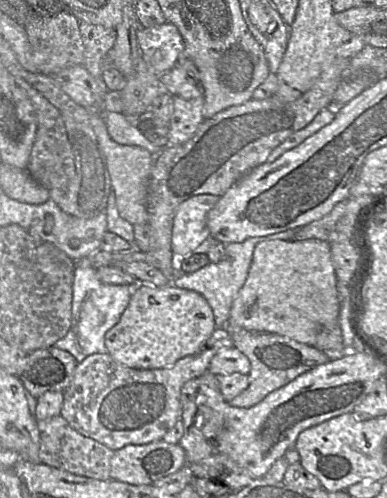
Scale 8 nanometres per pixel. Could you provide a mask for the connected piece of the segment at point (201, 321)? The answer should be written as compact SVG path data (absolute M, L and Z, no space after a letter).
M168 284L164 287L137 285L134 287L130 302L123 312L119 322L106 333L105 346L107 348L107 354L110 355L113 360L126 367L139 370L161 369L173 365L181 358L196 354L206 344L206 342L210 339L216 329L217 327L215 325L215 320L211 307L209 306L205 298L197 292L177 288L171 284Z

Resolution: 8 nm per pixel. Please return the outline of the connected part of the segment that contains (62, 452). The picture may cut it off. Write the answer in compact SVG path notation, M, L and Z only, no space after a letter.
M61 416L40 421L38 426L40 431L38 462L82 477L103 481L111 480L110 461L114 454L113 450L79 434Z

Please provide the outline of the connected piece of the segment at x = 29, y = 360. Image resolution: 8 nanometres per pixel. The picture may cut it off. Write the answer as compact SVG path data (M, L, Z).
M54 347L27 353L25 366L17 375L29 395L38 398L46 392L62 392L69 386L78 362L68 352Z

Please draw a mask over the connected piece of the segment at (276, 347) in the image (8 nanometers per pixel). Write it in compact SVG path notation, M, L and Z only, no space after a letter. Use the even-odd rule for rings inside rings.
M229 323L223 329L229 334L233 347L249 359L251 366L248 374L249 386L228 402L232 407L252 407L261 402L269 393L285 386L301 374L330 361L325 352L286 337L269 333L249 332L242 328L232 327Z

